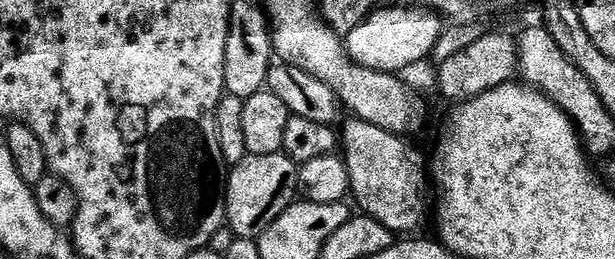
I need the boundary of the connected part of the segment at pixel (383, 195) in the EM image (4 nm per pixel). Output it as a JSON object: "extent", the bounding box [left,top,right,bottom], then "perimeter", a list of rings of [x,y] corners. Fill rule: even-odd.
{"extent":[342,117,430,237],"perimeter":[[[355,117],[349,118],[349,123],[343,124],[342,131],[342,158],[348,166],[348,184],[350,195],[360,206],[359,210],[370,216],[374,221],[386,225],[397,236],[404,237],[409,233],[416,233],[424,223],[424,218],[429,218],[430,203],[424,200],[424,186],[429,186],[430,179],[426,174],[426,159],[419,155],[414,148],[408,144],[407,138],[390,133],[378,125],[370,125],[366,121]]]}

